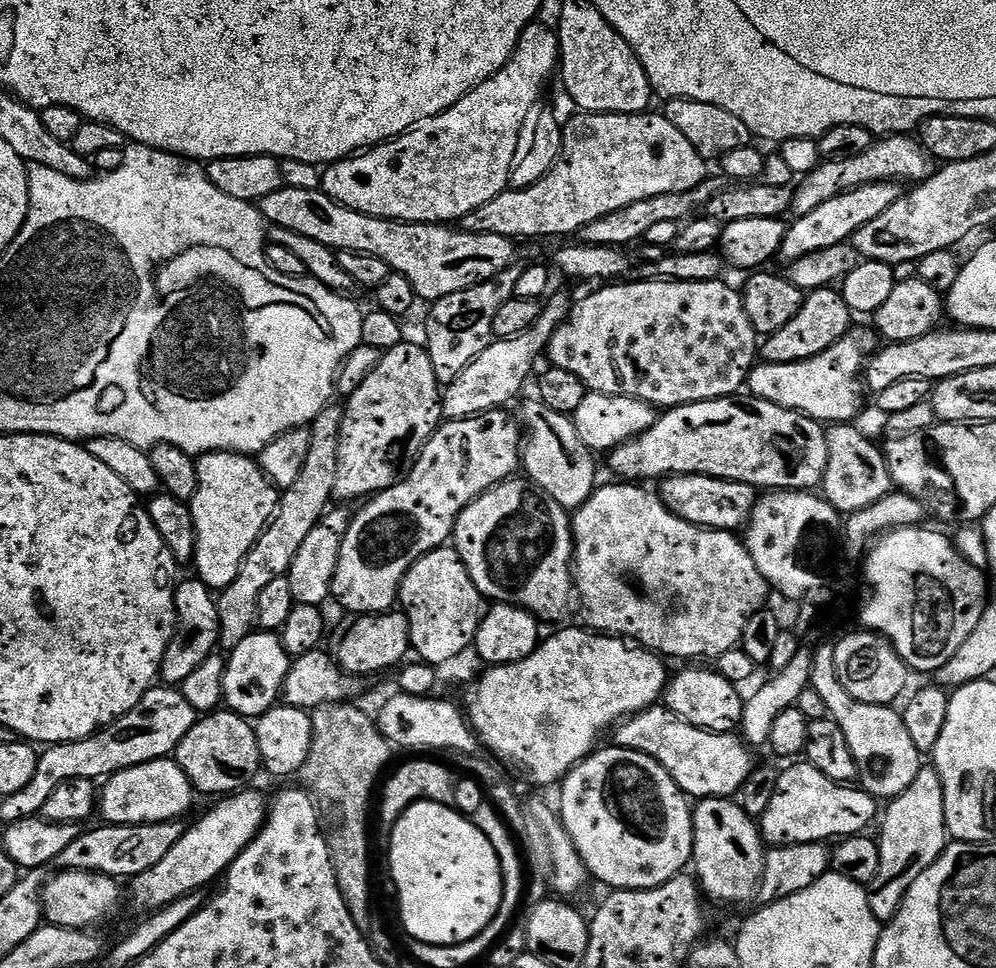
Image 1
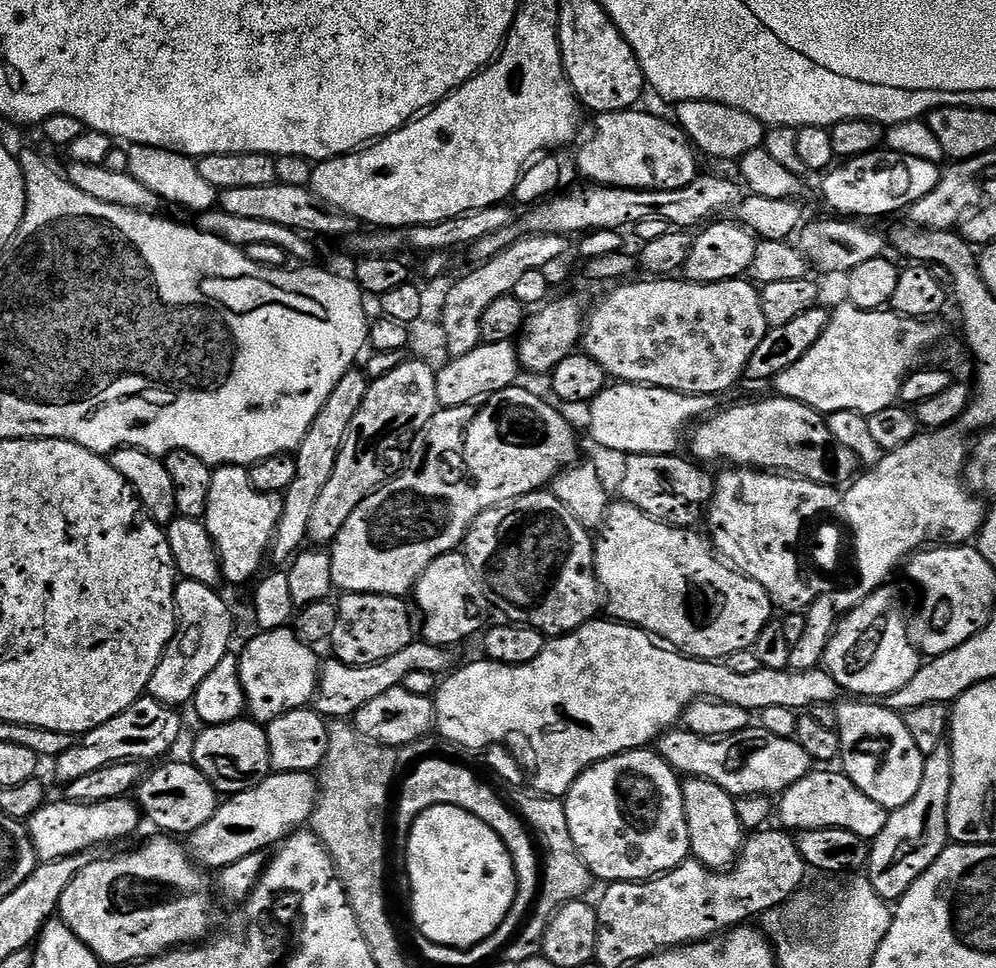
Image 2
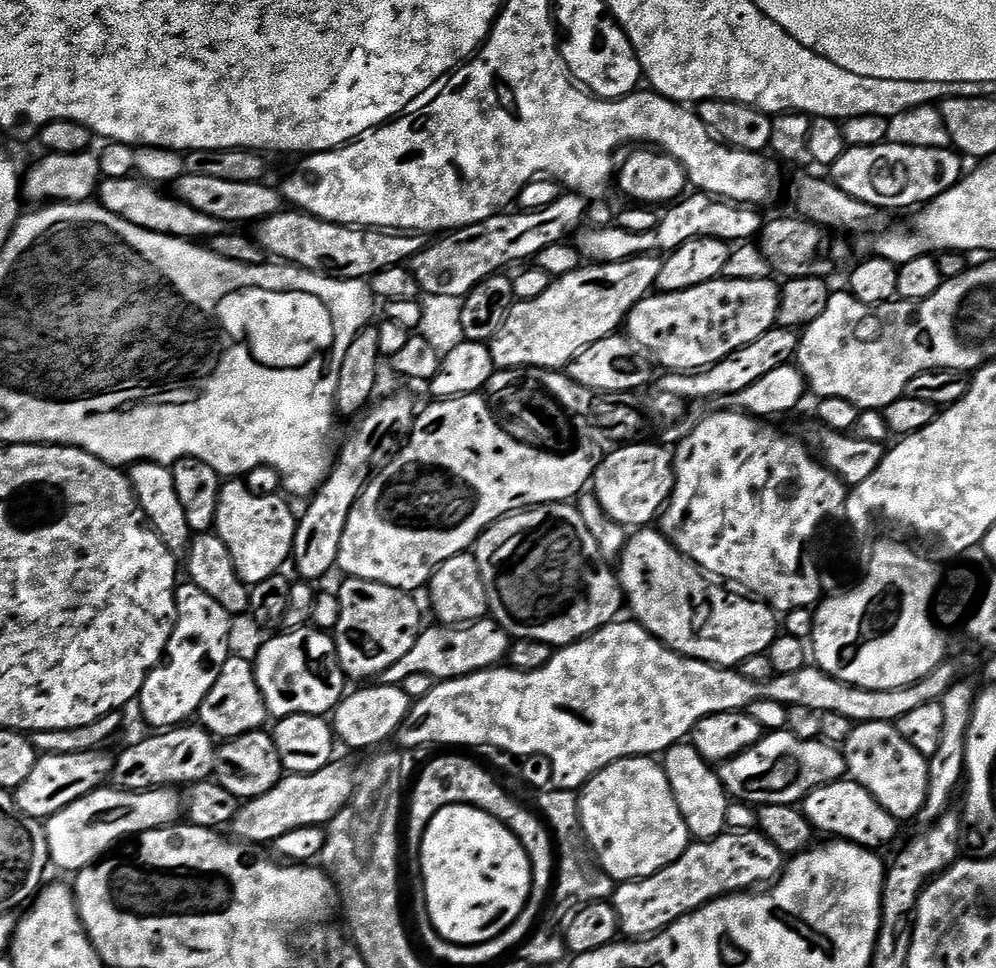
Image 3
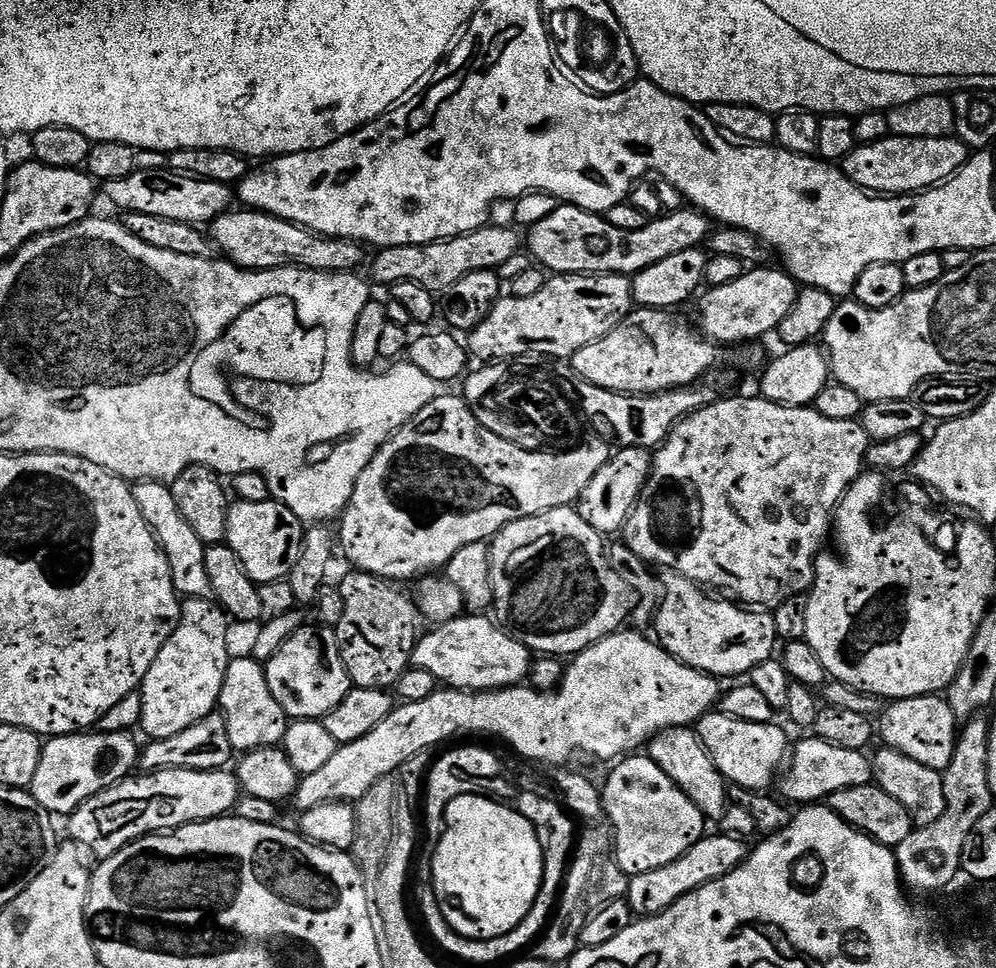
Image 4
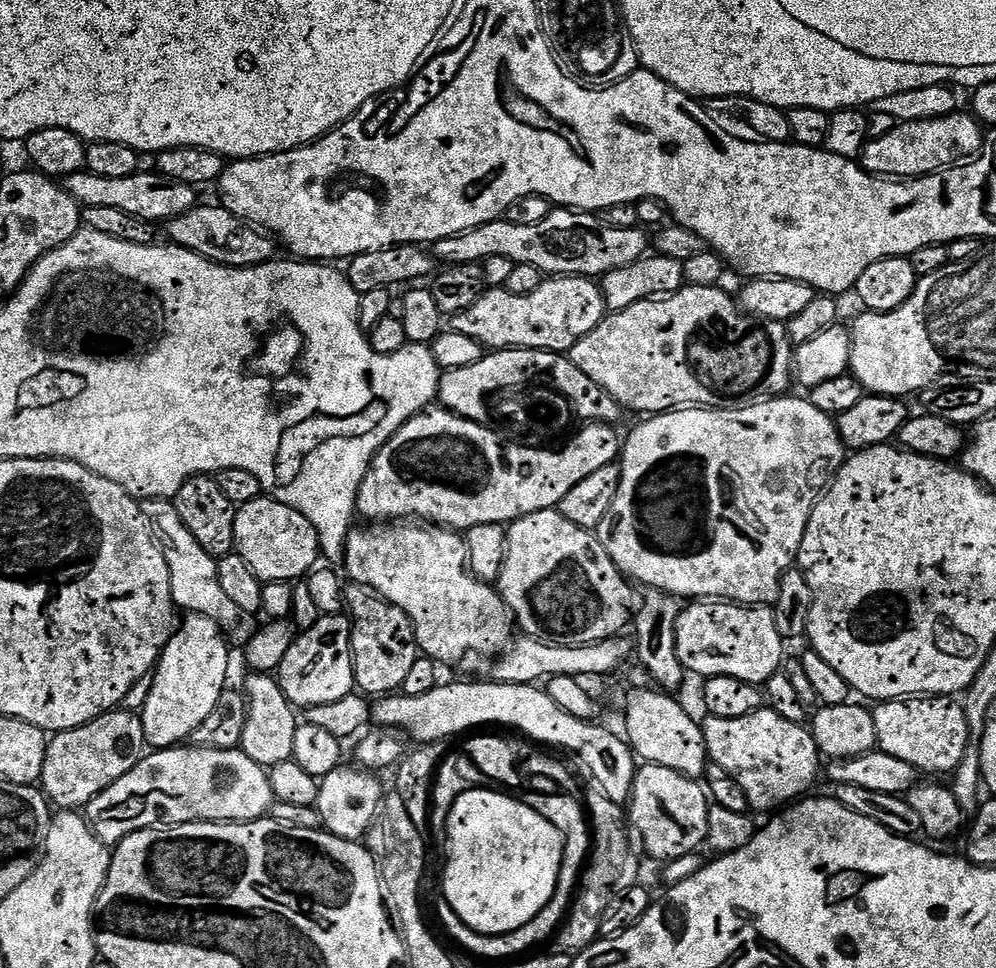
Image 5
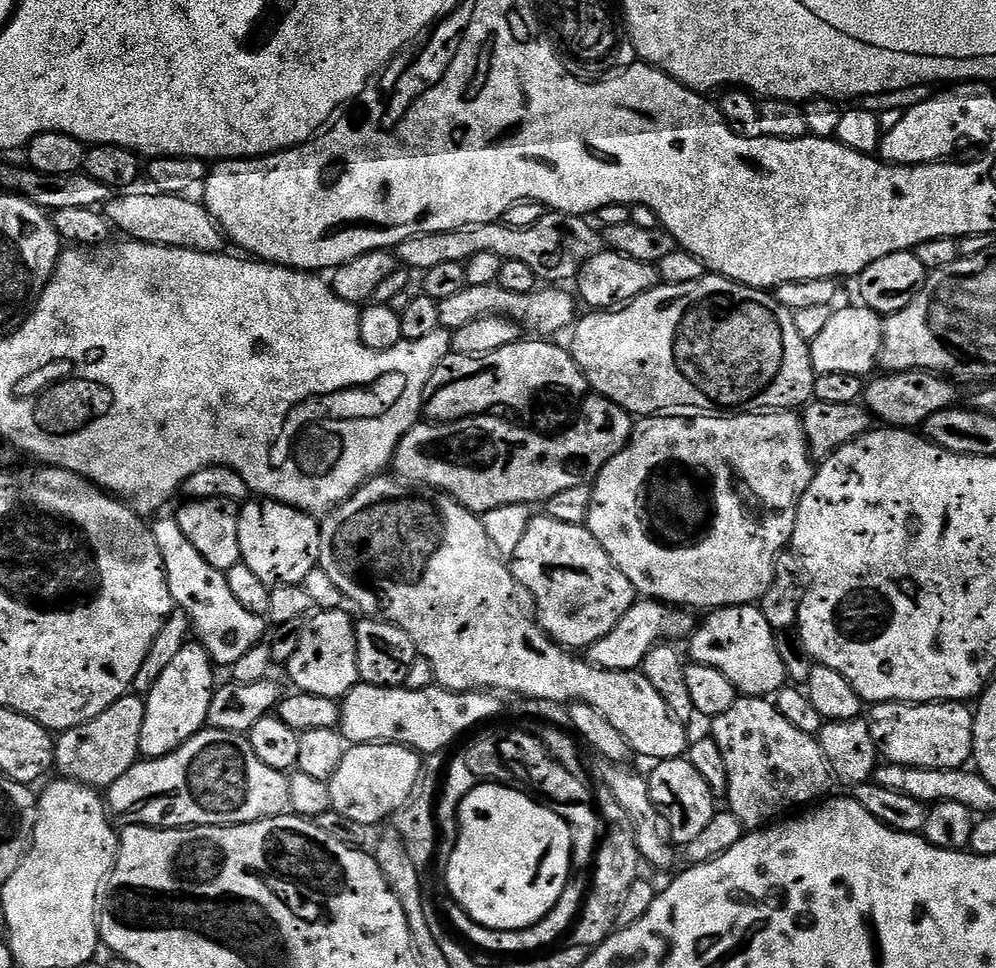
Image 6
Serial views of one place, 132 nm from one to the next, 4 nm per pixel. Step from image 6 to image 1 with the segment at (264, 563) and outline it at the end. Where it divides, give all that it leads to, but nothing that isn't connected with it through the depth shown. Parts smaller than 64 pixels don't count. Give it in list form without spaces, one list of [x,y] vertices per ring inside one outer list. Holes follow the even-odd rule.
[[[205,452],[196,460],[198,470],[198,490],[190,502],[194,530],[196,531],[195,575],[205,586],[213,590],[223,590],[238,578],[238,570],[267,528],[269,520],[276,514],[278,490],[266,478],[259,463],[251,455],[242,452]]]

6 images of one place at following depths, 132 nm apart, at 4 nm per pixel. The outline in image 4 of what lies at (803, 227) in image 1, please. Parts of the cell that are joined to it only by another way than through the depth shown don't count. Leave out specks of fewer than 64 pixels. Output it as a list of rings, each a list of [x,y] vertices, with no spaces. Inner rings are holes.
[[[889,134],[884,140],[879,140],[873,144],[861,144],[853,149],[847,157],[842,161],[842,171],[846,174],[846,178],[850,178],[850,182],[854,182],[858,188],[863,188],[869,194],[887,194],[889,196],[907,196],[914,192],[925,192],[927,188],[935,188],[937,184],[943,184],[951,176],[956,175],[965,164],[968,163],[970,148],[963,143],[955,135],[946,137],[902,137]]]

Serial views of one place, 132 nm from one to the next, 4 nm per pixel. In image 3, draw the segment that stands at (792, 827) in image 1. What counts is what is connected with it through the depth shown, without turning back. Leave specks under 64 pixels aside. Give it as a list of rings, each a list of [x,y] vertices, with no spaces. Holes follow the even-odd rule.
[[[850,778],[835,780],[826,786],[818,786],[802,801],[804,817],[817,833],[825,832],[825,837],[848,840],[863,848],[881,850],[896,836],[898,821],[873,798],[870,790],[858,786]]]

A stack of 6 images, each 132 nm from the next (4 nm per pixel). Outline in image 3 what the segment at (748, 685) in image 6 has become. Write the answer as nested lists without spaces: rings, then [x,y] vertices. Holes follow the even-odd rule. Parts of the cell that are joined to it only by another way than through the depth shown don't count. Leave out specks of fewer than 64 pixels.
[[[655,527],[642,528],[629,535],[628,545],[618,561],[618,579],[627,611],[632,611],[631,619],[654,639],[690,660],[735,669],[746,658],[767,653],[776,641],[776,609],[744,594],[731,596],[728,592],[716,592],[712,596],[713,581]]]

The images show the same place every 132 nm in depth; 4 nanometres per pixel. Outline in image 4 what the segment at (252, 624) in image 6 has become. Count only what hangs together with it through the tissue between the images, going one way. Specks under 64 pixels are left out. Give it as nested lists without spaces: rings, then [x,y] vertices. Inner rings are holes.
[[[141,480],[131,485],[134,502],[138,502],[138,510],[142,510],[142,518],[152,527],[156,541],[170,562],[170,574],[177,593],[184,598],[208,598],[212,596],[210,577],[206,574],[206,545],[190,530],[186,518],[178,511],[174,503],[174,494],[167,483],[159,480]]]

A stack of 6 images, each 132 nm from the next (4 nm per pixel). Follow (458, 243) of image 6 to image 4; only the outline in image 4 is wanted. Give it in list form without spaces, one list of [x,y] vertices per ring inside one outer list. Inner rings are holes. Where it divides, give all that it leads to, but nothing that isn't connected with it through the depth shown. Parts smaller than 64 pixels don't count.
[[[561,203],[550,218],[542,218],[542,222],[527,229],[526,248],[533,261],[552,274],[615,272],[631,278],[646,270],[646,266],[670,258],[670,254],[701,247],[713,228],[713,221],[691,206],[681,206],[676,212],[649,219],[642,230],[617,230],[603,215]]]

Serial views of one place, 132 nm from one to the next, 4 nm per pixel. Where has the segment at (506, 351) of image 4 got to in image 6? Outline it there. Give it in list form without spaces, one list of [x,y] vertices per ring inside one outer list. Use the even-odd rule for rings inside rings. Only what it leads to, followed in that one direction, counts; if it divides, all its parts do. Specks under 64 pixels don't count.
[[[498,283],[487,284],[486,286],[468,286],[462,290],[458,290],[458,294],[454,294],[451,298],[442,298],[438,302],[438,322],[441,329],[451,333],[456,332],[462,326],[467,326],[470,322],[478,322],[478,318],[486,318],[487,316],[503,316],[510,320],[515,320],[528,334],[535,334],[540,338],[552,338],[555,332],[567,333],[569,329],[575,325],[578,319],[578,311],[576,312],[576,304],[578,300],[571,291],[567,292],[564,286],[540,286],[535,292],[527,292],[526,294],[510,294],[510,290],[502,290],[502,286]]]

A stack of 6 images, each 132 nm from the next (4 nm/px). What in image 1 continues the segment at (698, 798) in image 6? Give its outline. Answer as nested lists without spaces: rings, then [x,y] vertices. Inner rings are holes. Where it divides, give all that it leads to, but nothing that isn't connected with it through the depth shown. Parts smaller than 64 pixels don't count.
[[[603,748],[580,761],[559,785],[560,822],[570,834],[584,867],[595,879],[597,876],[602,883],[609,884],[609,889],[662,886],[689,867],[692,858],[693,805],[674,778],[670,778],[670,774],[654,758],[629,748]]]

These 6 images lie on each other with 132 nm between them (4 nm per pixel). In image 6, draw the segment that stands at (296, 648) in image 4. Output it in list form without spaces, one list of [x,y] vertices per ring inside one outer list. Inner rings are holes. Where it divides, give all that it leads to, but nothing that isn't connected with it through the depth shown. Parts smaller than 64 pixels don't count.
[[[340,608],[309,615],[302,627],[298,650],[294,650],[294,658],[290,658],[286,665],[293,689],[339,701],[355,684],[361,683],[356,626],[357,621],[351,620]]]

